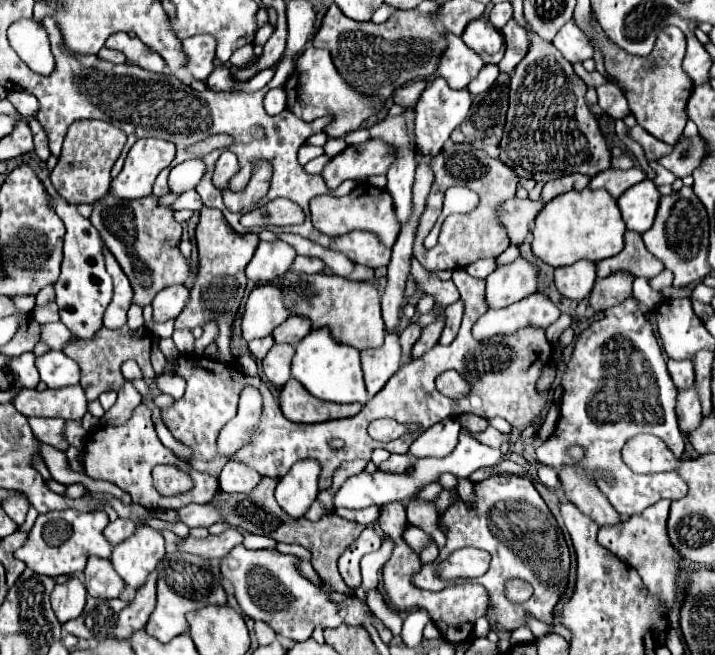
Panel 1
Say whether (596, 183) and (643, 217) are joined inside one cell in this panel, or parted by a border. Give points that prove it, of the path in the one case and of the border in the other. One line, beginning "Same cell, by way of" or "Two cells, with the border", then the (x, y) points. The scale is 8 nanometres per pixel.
Two cells, with the border (617, 200), (628, 189), (630, 189), (630, 187), (637, 185), (640, 181), (643, 181), (647, 178)

